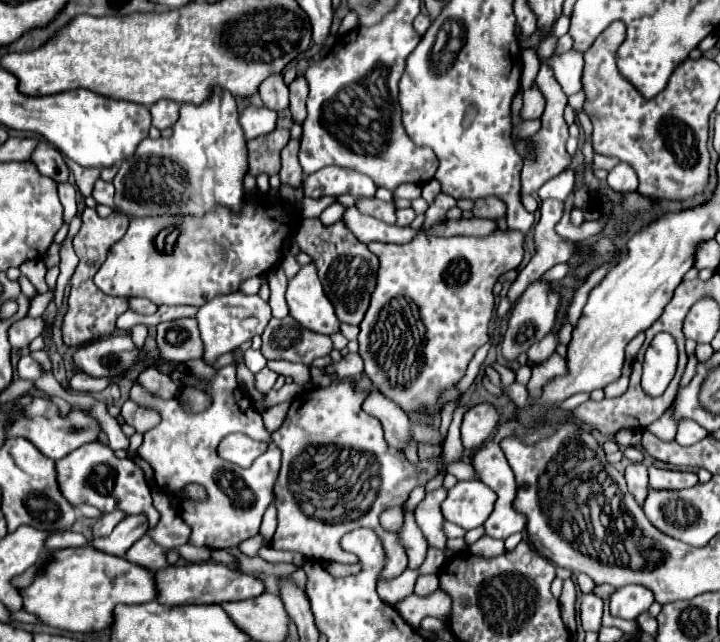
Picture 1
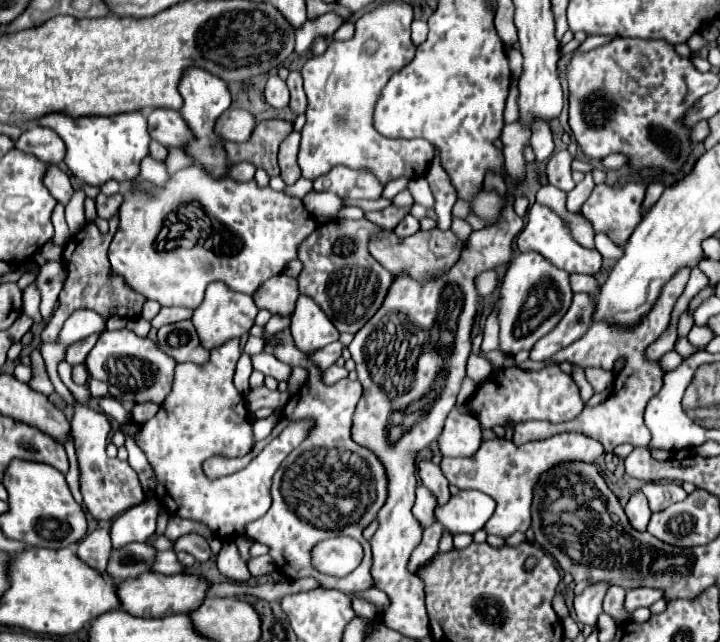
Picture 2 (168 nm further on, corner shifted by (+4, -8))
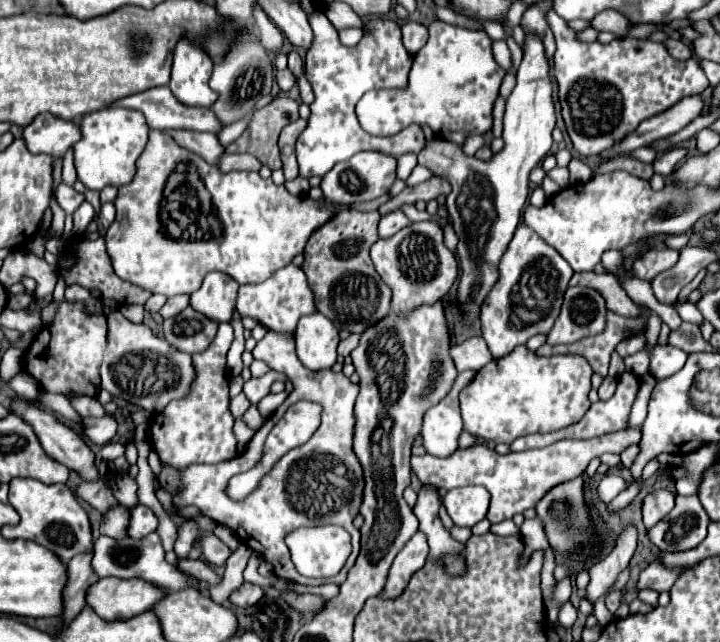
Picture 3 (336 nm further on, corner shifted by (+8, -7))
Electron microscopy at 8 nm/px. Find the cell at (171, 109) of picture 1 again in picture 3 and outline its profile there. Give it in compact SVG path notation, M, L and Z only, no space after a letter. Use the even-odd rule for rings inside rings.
M164 130L164 132L172 136L178 146L184 146L186 150L192 150L194 154L200 154L210 164L216 164L220 154L224 152L216 134L194 132L194 130Z

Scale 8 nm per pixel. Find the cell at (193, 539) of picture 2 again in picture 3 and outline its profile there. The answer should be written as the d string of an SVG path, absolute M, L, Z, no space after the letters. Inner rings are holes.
M204 534L204 536L198 540L198 546L200 546L200 550L202 550L204 560L210 562L210 564L216 564L216 566L224 564L224 562L228 560L228 556L232 554L214 534Z

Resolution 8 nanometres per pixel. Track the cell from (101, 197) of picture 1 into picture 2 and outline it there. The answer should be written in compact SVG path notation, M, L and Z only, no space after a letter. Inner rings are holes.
M100 193L100 195L96 197L98 217L102 217L102 219L110 219L112 215L116 215L116 213L118 213L120 203L122 203L122 195L112 195L112 197L106 197L104 193Z

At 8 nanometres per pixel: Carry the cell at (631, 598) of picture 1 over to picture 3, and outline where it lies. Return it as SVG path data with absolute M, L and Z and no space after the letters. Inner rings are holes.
M652 562L646 570L640 572L638 590L650 588L650 590L656 590L656 592L666 592L666 590L672 588L676 578L678 578L676 570L668 570L660 562Z

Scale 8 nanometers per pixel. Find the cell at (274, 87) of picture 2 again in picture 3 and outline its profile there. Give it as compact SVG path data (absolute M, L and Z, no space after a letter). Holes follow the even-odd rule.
M286 68L286 70L276 72L276 84L280 86L280 90L282 90L282 92L288 92L288 90L290 90L290 88L296 84L296 80L294 80L292 72Z

